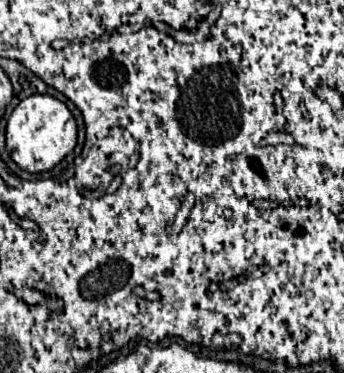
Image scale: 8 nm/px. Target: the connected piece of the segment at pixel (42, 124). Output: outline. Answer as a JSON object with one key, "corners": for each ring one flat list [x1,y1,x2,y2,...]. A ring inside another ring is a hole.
{"corners":[[31,95,23,99,7,121,7,151,11,159,27,173,51,171,77,143,77,125,65,103,51,95]]}

